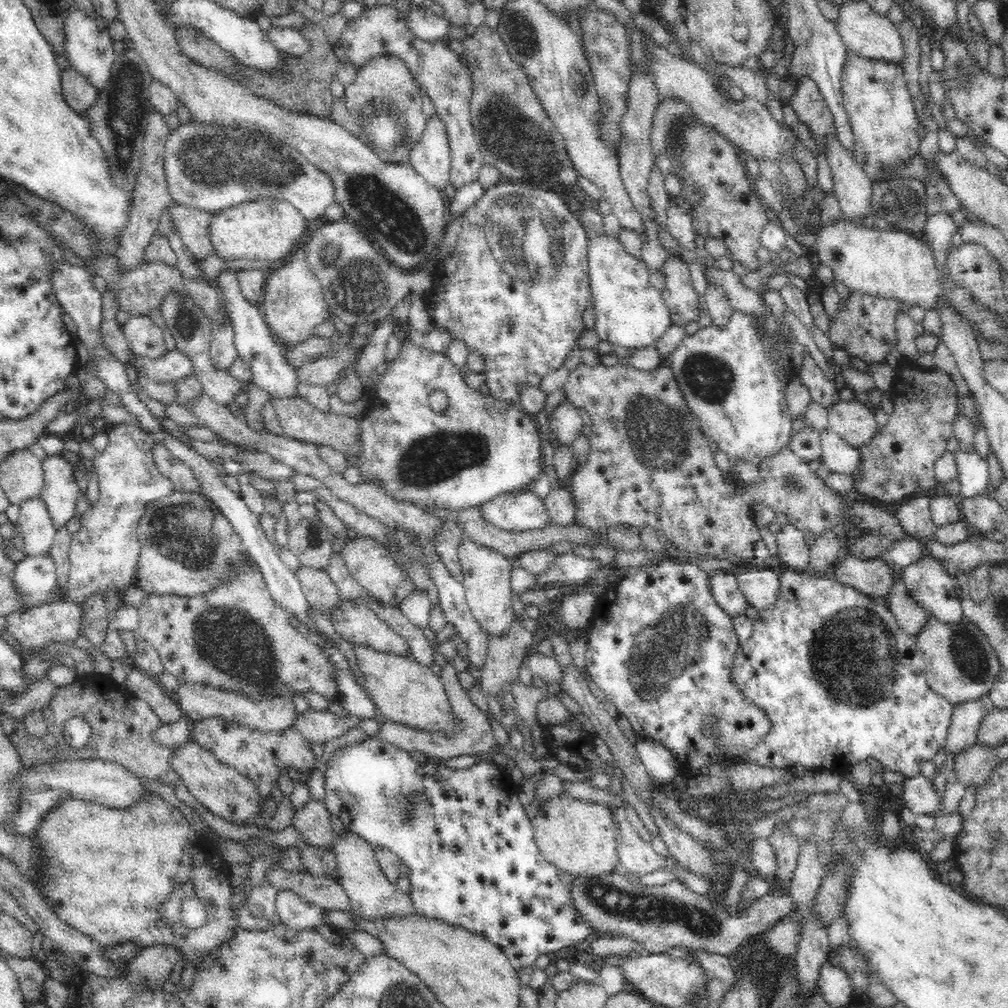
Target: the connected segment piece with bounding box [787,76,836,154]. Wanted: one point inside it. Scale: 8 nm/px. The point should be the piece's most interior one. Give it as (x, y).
(808, 102)

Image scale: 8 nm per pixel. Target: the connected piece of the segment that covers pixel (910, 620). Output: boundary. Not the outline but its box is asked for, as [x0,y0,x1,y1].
[885,561,929,635]

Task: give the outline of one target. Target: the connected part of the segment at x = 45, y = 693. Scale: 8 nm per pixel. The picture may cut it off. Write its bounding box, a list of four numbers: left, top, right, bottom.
[6,678,56,724]

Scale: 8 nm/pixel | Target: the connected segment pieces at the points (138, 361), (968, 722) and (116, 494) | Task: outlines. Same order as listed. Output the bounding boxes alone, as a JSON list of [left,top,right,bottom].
[[131,349,193,382],[943,695,995,755],[65,424,174,604]]

